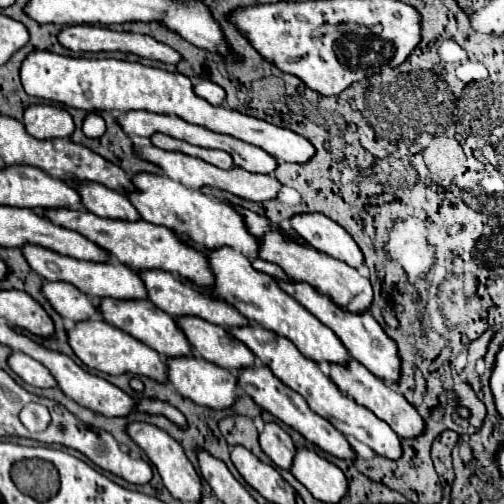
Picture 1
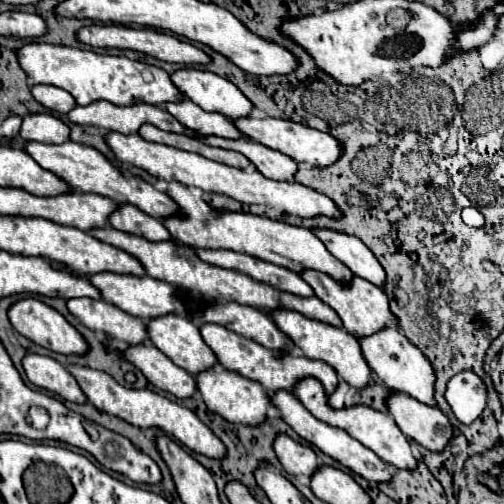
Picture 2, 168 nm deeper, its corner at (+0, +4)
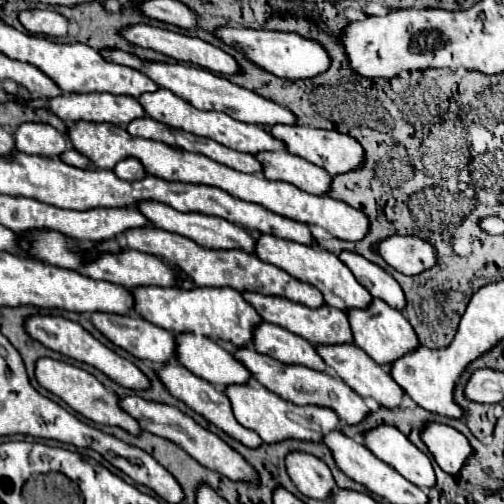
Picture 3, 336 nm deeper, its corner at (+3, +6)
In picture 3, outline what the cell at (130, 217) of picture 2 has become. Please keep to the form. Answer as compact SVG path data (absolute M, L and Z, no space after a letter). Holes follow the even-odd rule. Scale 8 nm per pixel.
M134 228L126 230L126 240L128 248L140 250L144 254L152 254L162 258L168 264L178 266L182 272L186 272L196 286L206 286L206 288L234 288L238 292L258 292L264 296L280 296L298 304L304 304L308 308L320 308L324 306L324 298L318 288L298 282L284 270L278 270L276 266L270 266L262 262L258 256L246 254L244 250L210 250L198 246L194 240L184 238L180 234L172 234L160 228Z

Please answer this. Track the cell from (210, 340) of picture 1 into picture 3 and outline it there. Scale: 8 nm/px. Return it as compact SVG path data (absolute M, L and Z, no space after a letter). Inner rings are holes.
M240 348L236 354L234 354L252 374L252 378L256 378L260 384L264 384L270 392L278 394L280 398L292 402L292 404L298 404L298 406L322 406L322 408L330 408L334 410L348 426L356 426L360 424L368 414L370 414L370 408L368 404L364 402L362 396L358 396L346 382L342 382L340 378L336 378L334 374L328 374L328 372L316 372L316 370L310 370L306 366L282 366L282 362L266 356L266 354L258 354L254 348Z

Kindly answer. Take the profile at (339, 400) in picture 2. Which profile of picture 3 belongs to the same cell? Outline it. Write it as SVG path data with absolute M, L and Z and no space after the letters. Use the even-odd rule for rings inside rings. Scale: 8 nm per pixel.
M250 382L246 386L228 386L226 394L232 402L236 420L258 432L266 444L276 444L282 440L302 440L302 442L322 442L322 438L338 428L338 416L332 410L320 406L296 406L282 400L278 394L266 390L260 382Z

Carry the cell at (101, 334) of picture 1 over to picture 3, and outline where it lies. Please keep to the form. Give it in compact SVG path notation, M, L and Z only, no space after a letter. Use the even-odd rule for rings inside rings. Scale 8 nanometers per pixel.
M170 362L170 364L164 366L162 372L158 372L158 376L160 376L160 380L164 382L164 386L170 390L172 396L176 396L178 400L182 400L188 408L192 408L196 414L204 416L208 422L212 422L216 428L220 428L222 432L226 432L228 436L232 436L232 438L238 440L240 444L244 444L244 446L248 446L248 448L260 448L260 446L264 444L262 438L260 438L254 430L244 428L244 426L240 426L240 424L236 422L236 418L234 418L234 414L232 414L230 400L228 400L228 396L226 396L224 392L216 390L210 382L206 382L206 380L194 376L194 374L192 374L190 370L186 370L182 364Z

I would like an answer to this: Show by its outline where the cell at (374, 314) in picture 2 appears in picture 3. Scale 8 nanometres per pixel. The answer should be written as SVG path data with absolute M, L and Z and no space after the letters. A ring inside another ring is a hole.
M374 300L374 306L370 306L370 310L354 310L354 314L348 314L350 318L350 326L354 332L354 344L360 346L376 364L392 364L396 360L400 360L402 356L414 352L420 348L420 340L414 332L414 328L410 326L408 318L386 306L386 302L382 300Z

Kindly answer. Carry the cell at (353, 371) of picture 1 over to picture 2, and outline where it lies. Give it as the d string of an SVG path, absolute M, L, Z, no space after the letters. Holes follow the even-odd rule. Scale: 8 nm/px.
M391 392L385 398L385 404L395 424L409 440L415 440L433 452L443 450L451 440L453 428L439 408L427 406L401 392Z

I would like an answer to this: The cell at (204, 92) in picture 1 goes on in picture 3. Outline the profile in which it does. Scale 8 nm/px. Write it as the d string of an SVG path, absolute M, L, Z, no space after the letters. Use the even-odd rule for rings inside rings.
M102 48L98 50L98 54L106 60L106 62L114 62L114 64L122 64L122 66L128 66L128 68L134 68L142 74L146 74L154 84L174 92L178 98L186 100L188 104L192 104L194 108L198 110L220 110L228 116L232 116L234 120L240 120L240 122L246 122L246 124L262 124L262 126L276 126L276 124L296 124L296 116L268 100L268 98L262 98L258 94L254 94L252 90L246 90L246 88L240 88L236 84L232 84L228 78L224 76L218 76L210 70L204 70L204 68L198 68L198 66L188 66L188 64L164 64L164 62L150 62L150 60L142 60L138 58L136 54L130 54L130 52L124 52L124 50L118 50L118 48Z

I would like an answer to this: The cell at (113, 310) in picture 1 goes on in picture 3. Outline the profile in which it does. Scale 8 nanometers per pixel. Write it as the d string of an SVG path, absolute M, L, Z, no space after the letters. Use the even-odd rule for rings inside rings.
M178 334L178 362L216 388L248 384L252 374L218 342L198 334Z

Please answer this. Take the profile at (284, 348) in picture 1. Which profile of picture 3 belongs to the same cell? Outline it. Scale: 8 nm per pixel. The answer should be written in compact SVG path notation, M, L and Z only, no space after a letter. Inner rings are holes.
M386 424L378 426L364 434L364 444L374 456L396 468L412 484L426 488L436 486L436 472L430 458L420 452L398 428Z

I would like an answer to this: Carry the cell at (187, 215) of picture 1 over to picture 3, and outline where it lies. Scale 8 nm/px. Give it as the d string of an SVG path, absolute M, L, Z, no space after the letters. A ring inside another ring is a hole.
M258 236L258 244L256 244L256 256L262 262L274 264L278 268L282 268L284 272L288 272L290 276L294 276L296 280L308 282L312 286L316 286L322 296L326 298L328 306L334 306L338 310L352 310L352 308L360 308L366 310L372 304L372 294L354 278L354 274L350 272L350 268L334 254L316 248L316 246L302 246L298 242L292 240L282 240L282 238L274 238L274 236Z

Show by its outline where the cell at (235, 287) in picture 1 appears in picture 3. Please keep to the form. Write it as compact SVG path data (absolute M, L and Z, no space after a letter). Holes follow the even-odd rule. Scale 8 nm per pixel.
M350 344L350 346L316 346L316 350L324 358L324 362L328 364L328 368L338 378L342 378L362 398L372 398L380 406L390 408L390 410L402 406L404 390L394 382L394 378L390 376L388 370L384 370L376 362L370 362L370 358L366 358L366 352L364 350L358 350L358 346L354 346L354 344Z

